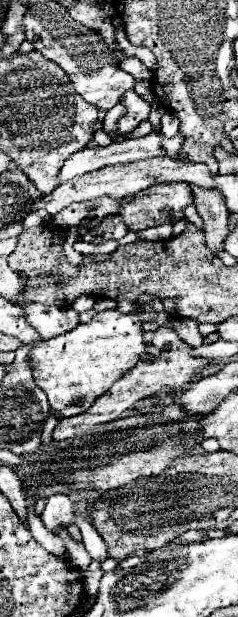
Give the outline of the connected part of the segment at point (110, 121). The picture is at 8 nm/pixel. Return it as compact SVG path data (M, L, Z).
M119 103L119 105L115 105L115 109L111 109L109 113L107 113L107 117L105 117L105 123L103 123L103 129L107 131L107 133L111 133L111 131L115 131L115 125L117 125L117 119L121 117L125 113L125 109L123 109L123 105Z

